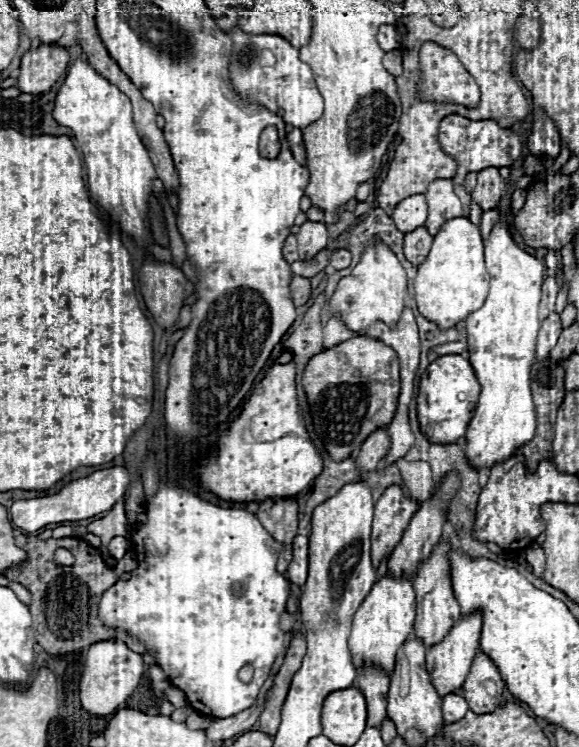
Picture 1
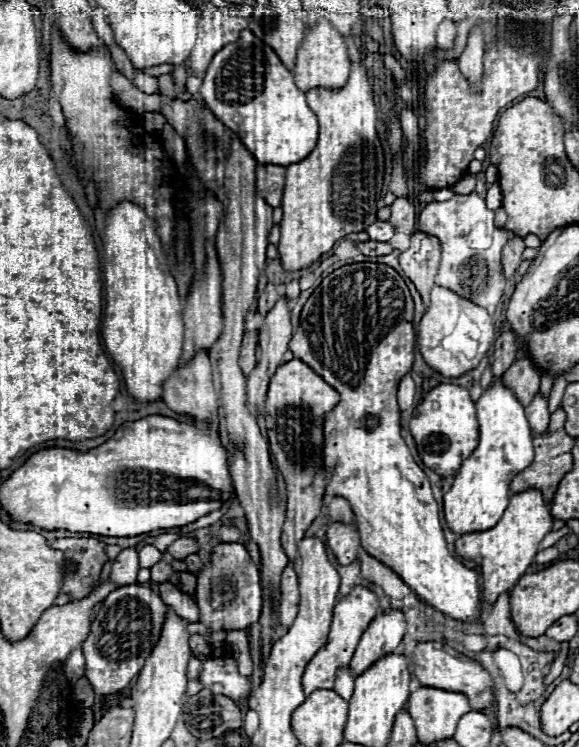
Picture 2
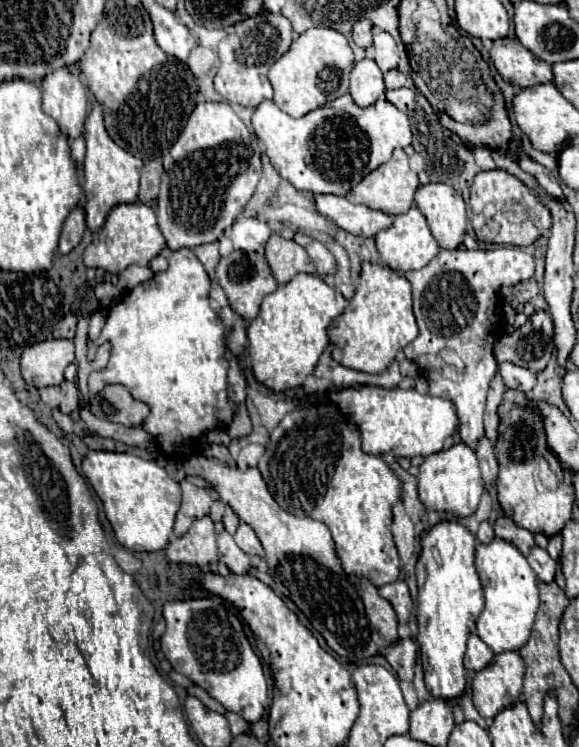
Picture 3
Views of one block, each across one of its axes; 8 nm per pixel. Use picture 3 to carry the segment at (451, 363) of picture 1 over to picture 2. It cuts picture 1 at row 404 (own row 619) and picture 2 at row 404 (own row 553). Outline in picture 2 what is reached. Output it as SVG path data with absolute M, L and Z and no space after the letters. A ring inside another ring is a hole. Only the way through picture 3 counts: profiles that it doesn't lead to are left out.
M440 384L432 388L422 404L416 408L410 420L410 432L416 442L416 450L422 462L440 476L454 476L462 462L478 446L478 422L476 408L468 396L468 390L456 384Z

